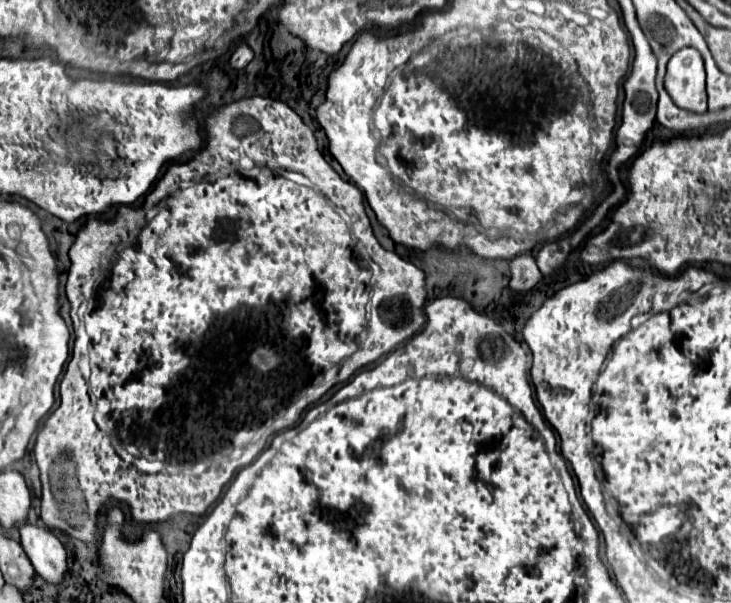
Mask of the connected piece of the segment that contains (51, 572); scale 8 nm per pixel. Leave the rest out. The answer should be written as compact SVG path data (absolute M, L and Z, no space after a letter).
M21 526L21 546L35 572L49 584L61 584L67 572L67 552L45 526Z

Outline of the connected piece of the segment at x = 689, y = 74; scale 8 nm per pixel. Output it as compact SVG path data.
M683 48L673 54L673 58L667 64L665 86L679 108L697 114L707 112L705 68L703 58L697 50Z

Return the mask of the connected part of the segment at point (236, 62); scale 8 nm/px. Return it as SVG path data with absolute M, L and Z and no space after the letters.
M239 44L231 56L231 68L243 70L253 60L253 50L247 44Z

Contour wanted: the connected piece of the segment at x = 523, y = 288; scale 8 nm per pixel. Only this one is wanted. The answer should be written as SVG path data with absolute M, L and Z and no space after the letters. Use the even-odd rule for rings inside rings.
M521 254L515 260L511 260L511 290L515 292L527 292L533 286L537 286L541 282L543 274L539 272L533 256L529 254Z

